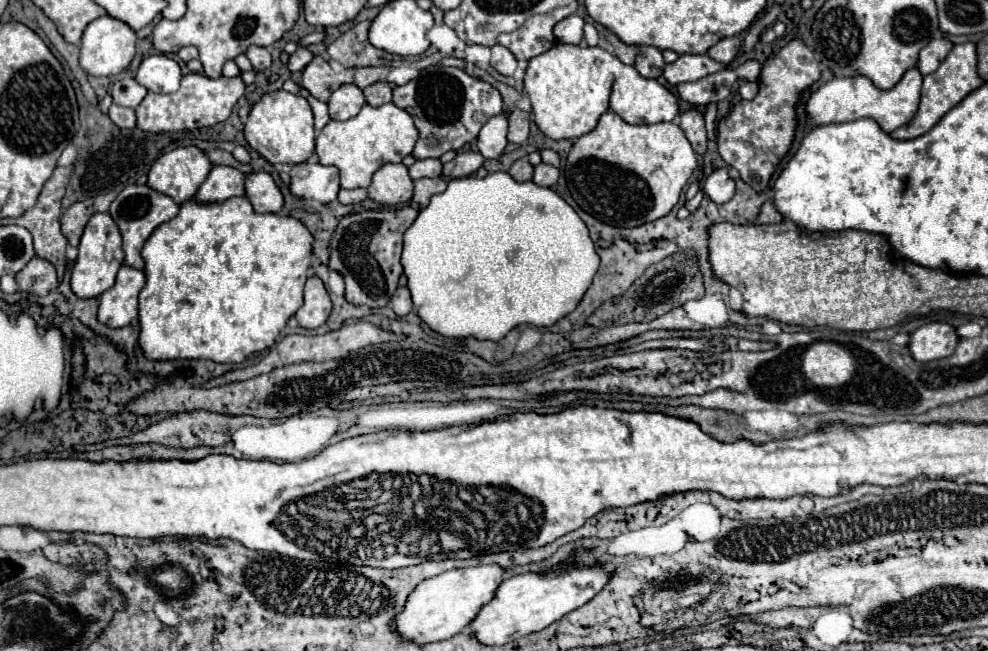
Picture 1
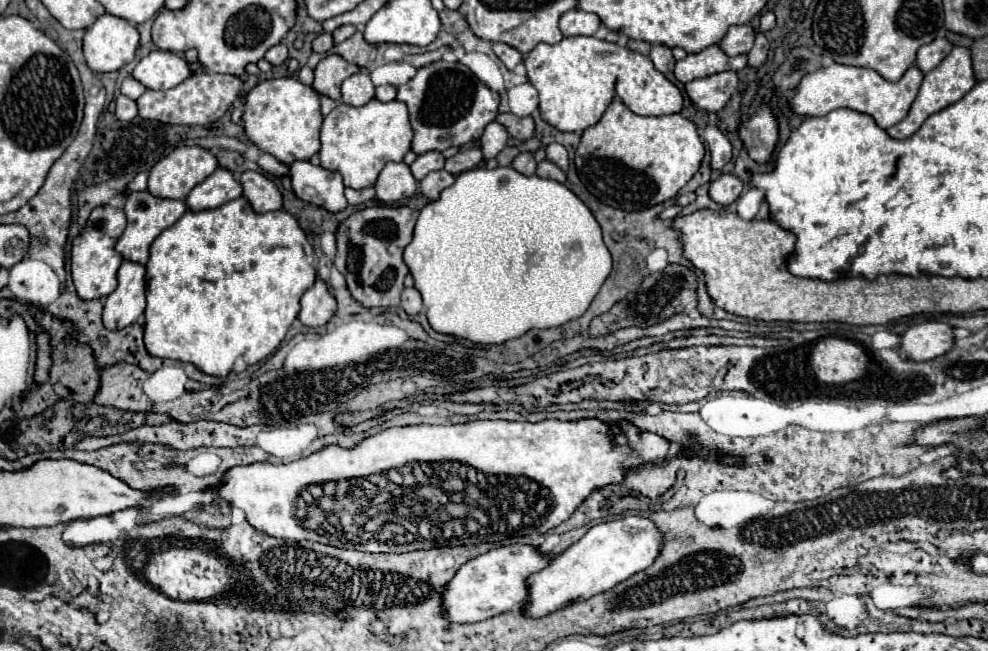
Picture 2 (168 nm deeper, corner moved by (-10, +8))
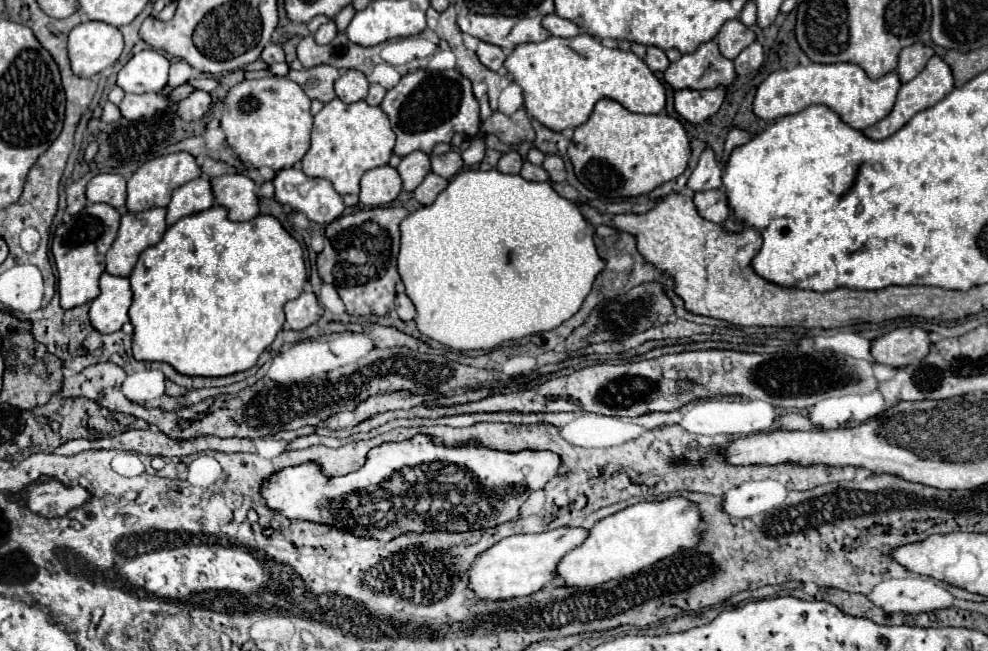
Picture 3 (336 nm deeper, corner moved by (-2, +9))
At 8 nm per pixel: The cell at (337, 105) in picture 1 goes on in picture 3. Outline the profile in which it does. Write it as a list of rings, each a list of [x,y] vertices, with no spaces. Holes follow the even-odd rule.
[[[346,70],[336,80],[334,90],[336,90],[336,96],[342,102],[352,104],[352,102],[358,102],[358,100],[366,98],[366,94],[368,94],[368,80],[366,80],[366,76],[360,70]]]

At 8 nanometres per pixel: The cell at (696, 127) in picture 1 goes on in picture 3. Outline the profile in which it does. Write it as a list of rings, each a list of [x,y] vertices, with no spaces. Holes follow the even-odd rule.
[[[708,146],[702,152],[700,162],[688,180],[688,188],[696,192],[696,190],[710,190],[710,188],[720,188],[720,186],[722,186],[720,166],[716,166],[714,150]]]

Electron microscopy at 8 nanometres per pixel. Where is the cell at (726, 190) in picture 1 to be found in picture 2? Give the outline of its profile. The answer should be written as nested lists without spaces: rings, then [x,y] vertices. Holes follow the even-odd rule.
[[[720,175],[718,179],[714,179],[714,181],[710,183],[708,195],[710,195],[710,199],[716,201],[718,205],[728,207],[728,205],[732,205],[732,203],[740,197],[742,187],[744,187],[744,185],[742,185],[742,181],[740,181],[736,175]]]

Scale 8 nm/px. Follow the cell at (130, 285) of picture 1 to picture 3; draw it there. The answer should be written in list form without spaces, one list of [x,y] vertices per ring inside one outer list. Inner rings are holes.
[[[104,272],[100,276],[100,296],[90,304],[90,322],[102,332],[110,334],[128,322],[128,308],[132,304],[130,280]]]

